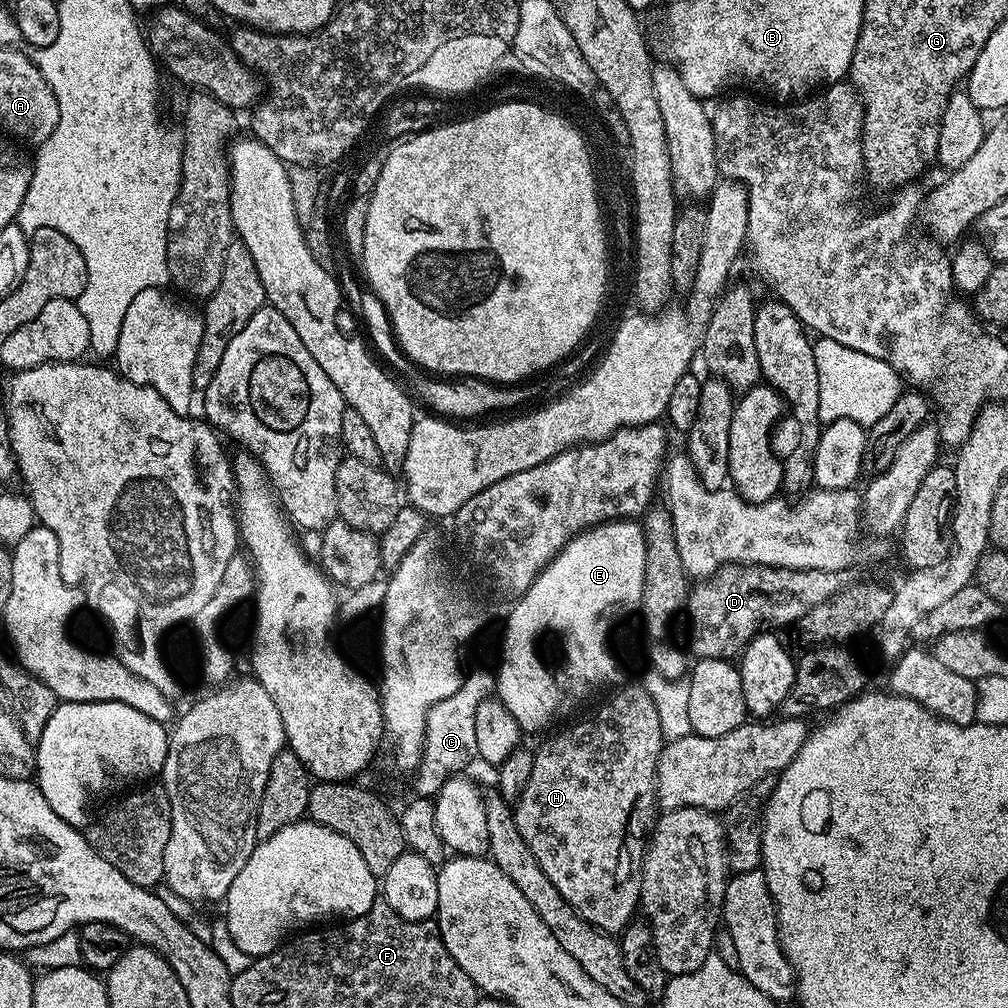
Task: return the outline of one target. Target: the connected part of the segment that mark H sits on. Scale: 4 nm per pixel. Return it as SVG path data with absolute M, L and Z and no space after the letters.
M639 683L632 684L629 688L624 688L621 692L616 692L609 698L608 704L604 704L597 710L596 716L589 720L584 720L581 724L576 724L573 728L568 728L565 732L560 732L557 736L552 736L541 748L535 749L534 770L530 774L530 782L526 784L519 800L515 801L514 811L516 814L516 825L518 834L526 838L526 846L530 846L530 854L538 858L538 866L554 882L554 887L558 889L558 894L570 902L570 906L582 919L593 924L595 928L609 934L623 933L629 924L633 923L640 906L640 887L642 886L642 853L646 848L646 828L640 824L651 825L654 816L648 813L648 803L656 800L656 771L660 755L664 749L666 738L662 734L662 725L658 723L658 710L654 707L654 698Z

